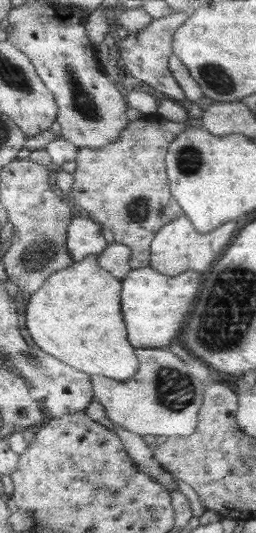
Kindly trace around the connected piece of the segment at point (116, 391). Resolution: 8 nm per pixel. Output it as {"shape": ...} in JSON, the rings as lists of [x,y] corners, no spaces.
{"shape":[[[136,349],[136,352],[140,358],[140,372],[136,378],[128,381],[116,381],[100,375],[91,378],[95,400],[105,406],[112,422],[136,434],[151,434],[159,440],[167,436],[194,434],[204,402],[204,384],[192,376],[186,362],[168,349]]]}

